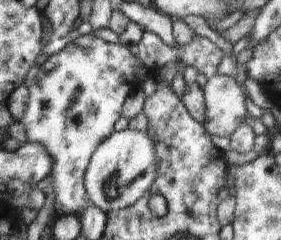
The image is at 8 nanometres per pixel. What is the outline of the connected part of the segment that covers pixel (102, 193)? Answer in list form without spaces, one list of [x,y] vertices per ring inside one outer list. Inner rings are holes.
[[[113,131],[92,153],[84,173],[87,197],[105,213],[133,205],[150,188],[156,176],[156,151],[146,131]]]

